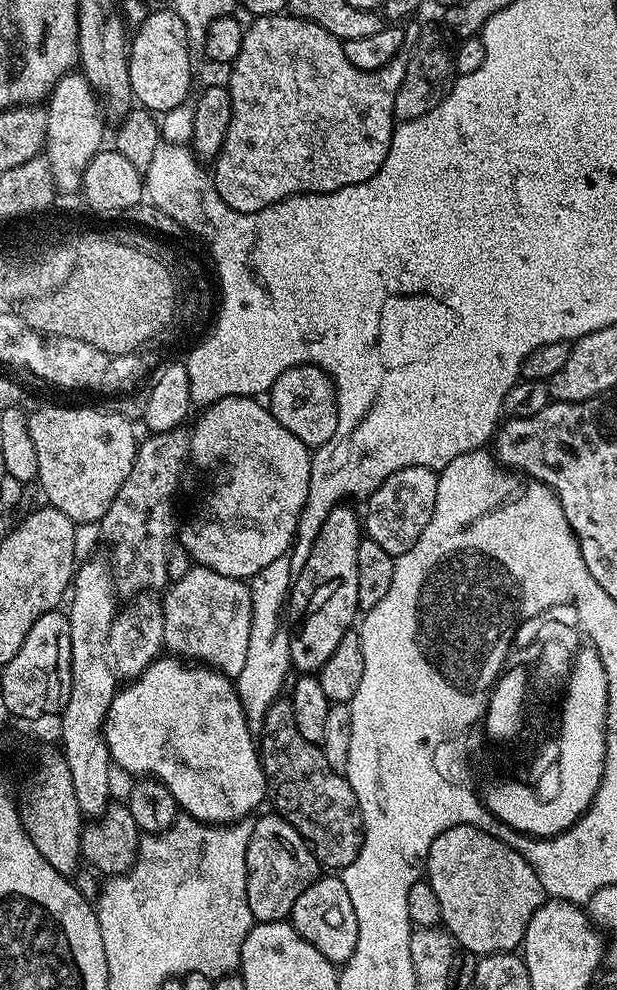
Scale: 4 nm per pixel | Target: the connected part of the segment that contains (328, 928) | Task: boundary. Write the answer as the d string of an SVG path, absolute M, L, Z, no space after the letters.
M321 875L309 888L302 890L302 894L298 894L298 902L294 902L292 907L290 923L296 933L306 938L306 942L315 946L331 964L343 966L354 954L358 942L358 918L339 875Z

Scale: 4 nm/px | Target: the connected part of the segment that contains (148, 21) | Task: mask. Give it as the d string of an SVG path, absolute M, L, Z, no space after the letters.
M152 10L135 31L130 40L128 53L130 86L135 103L141 109L147 109L153 114L174 110L174 106L183 104L189 99L188 91L192 88L194 53L188 47L186 26L182 26L182 18L178 18L178 14L174 11Z

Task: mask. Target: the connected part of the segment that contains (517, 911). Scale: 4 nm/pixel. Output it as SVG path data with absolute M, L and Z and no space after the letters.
M459 824L434 838L426 861L426 879L442 906L443 927L463 951L479 958L495 952L511 952L524 943L526 926L546 899L530 862L496 836L486 834L473 824Z

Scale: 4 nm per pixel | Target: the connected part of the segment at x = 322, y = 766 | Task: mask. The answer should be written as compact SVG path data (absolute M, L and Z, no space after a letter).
M291 699L275 700L266 710L263 724L258 728L258 751L264 765L264 779L268 781L267 795L274 807L275 815L283 816L302 834L317 862L328 870L343 870L358 858L358 850L364 841L364 823L360 817L360 807L347 775L336 772L326 762L324 749L319 744L306 742L294 726L294 710Z

